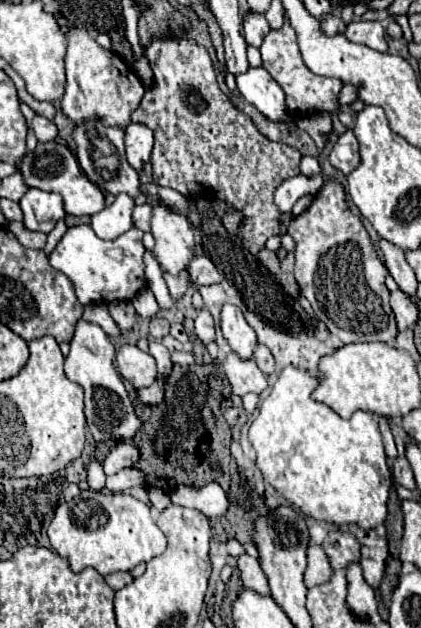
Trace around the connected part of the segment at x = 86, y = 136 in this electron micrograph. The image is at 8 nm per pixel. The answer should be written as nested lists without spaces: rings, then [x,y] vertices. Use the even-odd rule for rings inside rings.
[[[99,117],[85,119],[83,123],[73,127],[77,159],[85,175],[107,193],[113,193],[113,195],[127,193],[129,197],[135,197],[139,191],[139,173],[127,163],[123,139],[125,139],[125,127],[109,127]]]

